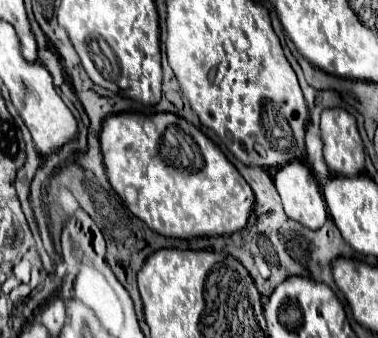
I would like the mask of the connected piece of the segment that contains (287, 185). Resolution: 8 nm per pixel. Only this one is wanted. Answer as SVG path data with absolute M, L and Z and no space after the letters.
M291 161L275 175L275 187L283 199L285 213L307 229L319 229L327 221L327 205L307 165Z

